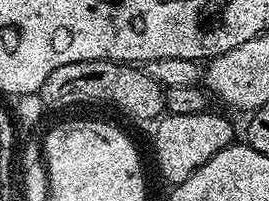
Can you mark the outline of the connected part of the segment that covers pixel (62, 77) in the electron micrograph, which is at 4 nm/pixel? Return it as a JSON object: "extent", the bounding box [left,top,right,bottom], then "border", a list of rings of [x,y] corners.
{"extent":[40,59,166,120],"border":[[[88,59],[71,65],[59,65],[59,69],[43,81],[40,90],[42,101],[49,109],[73,107],[76,103],[106,103],[133,119],[153,120],[166,110],[165,94],[163,88],[151,81],[140,66],[114,63],[112,59]]]}

